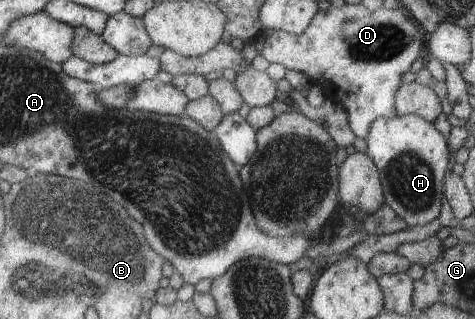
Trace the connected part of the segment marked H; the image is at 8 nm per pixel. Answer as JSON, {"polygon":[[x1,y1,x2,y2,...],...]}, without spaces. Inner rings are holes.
{"polygon":[[415,114,378,117,365,136,365,153,373,160,379,174,384,205,409,227,423,226,437,218,444,195,444,175,448,155,445,138]]}

